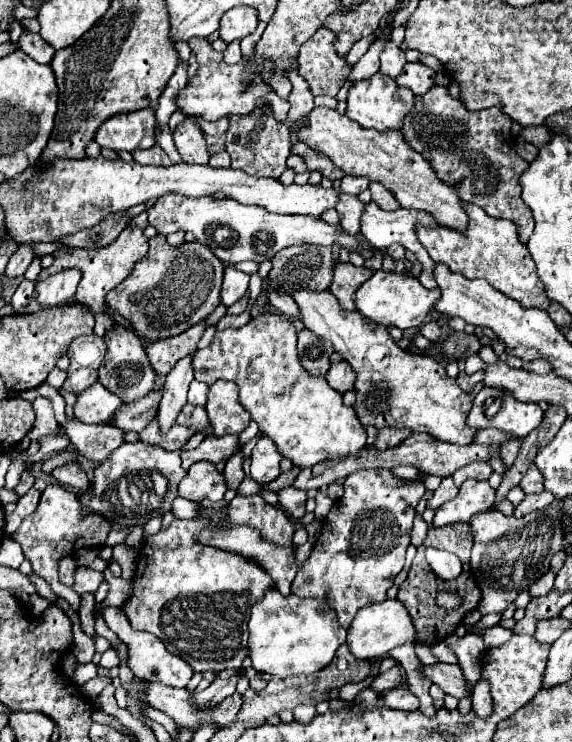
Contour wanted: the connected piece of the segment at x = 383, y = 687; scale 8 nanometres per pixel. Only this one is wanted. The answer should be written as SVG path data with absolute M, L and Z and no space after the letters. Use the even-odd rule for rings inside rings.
M392 667L390 671L380 673L380 675L372 681L372 689L374 689L376 693L386 693L386 691L390 691L390 689L396 689L396 687L400 685L400 681L402 681L400 669L398 669L398 667Z

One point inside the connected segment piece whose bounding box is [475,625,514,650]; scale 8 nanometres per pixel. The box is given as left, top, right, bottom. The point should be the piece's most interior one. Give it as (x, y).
(493, 637)

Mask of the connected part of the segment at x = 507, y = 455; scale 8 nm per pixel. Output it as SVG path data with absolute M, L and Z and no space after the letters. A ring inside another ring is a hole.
M510 439L510 441L504 443L504 447L500 449L500 457L502 457L502 463L504 463L506 469L512 467L512 463L514 463L514 459L516 459L516 455L518 455L520 443L522 443L522 439Z

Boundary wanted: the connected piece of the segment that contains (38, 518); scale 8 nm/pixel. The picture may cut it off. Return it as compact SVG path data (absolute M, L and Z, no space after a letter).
M48 485L42 491L36 511L22 519L22 525L12 535L12 539L22 545L24 557L32 563L34 573L40 575L42 579L46 579L62 599L66 599L70 605L74 605L74 601L80 601L78 595L58 583L60 555L74 557L76 551L80 551L84 547L102 547L102 545L106 545L108 533L110 533L110 523L100 515L84 515L82 507L78 503L78 497L72 491L68 491L62 485Z

